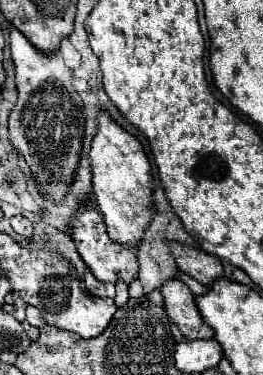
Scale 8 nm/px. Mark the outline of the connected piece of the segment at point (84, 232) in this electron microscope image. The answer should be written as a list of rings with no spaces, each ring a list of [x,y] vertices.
[[[93,202],[81,206],[77,218],[73,220],[73,240],[75,240],[77,252],[81,254],[83,262],[87,264],[87,268],[93,272],[93,276],[99,282],[117,284],[119,280],[123,280],[129,286],[137,278],[137,274],[139,274],[137,256],[133,254],[133,250],[129,246],[121,246],[121,244],[109,240],[107,230],[105,230],[105,224],[103,224],[103,218],[97,212],[97,206]]]

